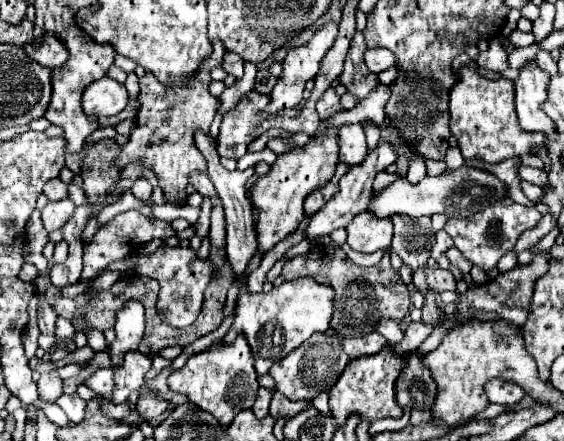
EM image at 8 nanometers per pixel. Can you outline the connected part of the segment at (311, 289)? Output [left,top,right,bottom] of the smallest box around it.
[233,278,335,374]

